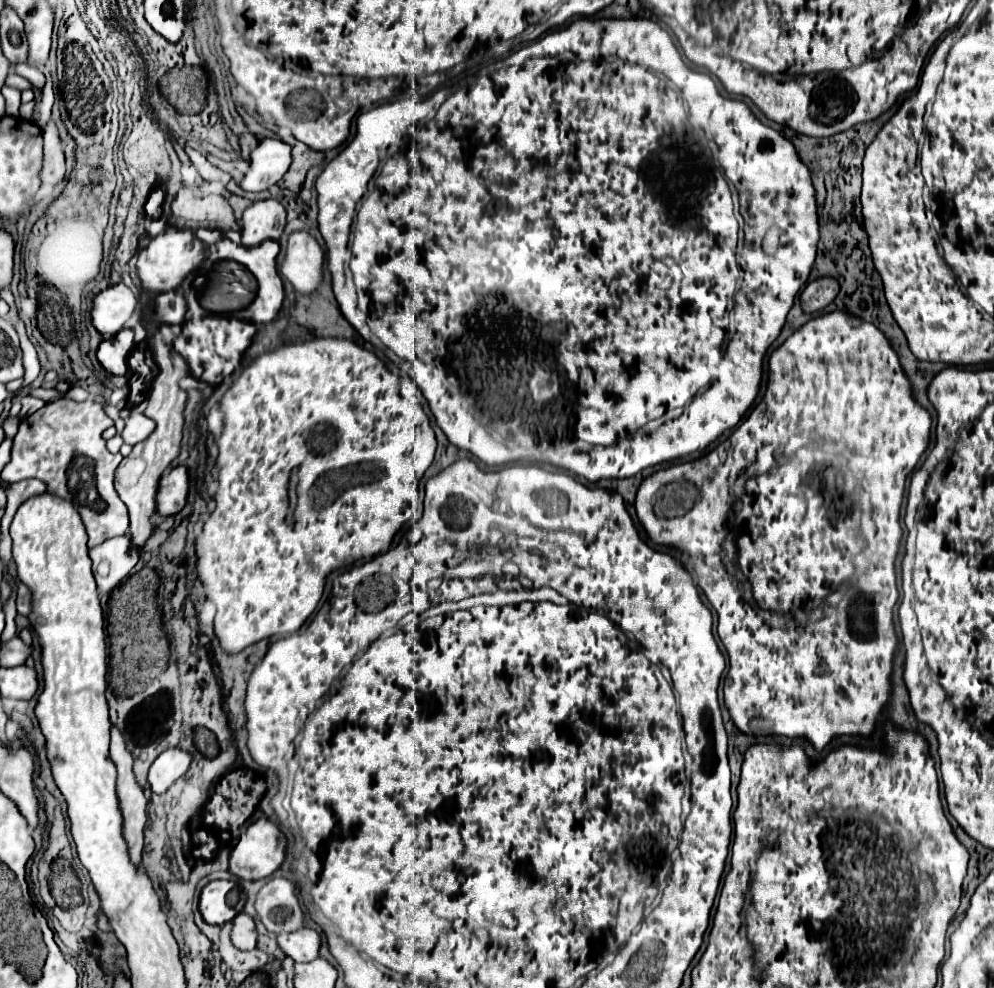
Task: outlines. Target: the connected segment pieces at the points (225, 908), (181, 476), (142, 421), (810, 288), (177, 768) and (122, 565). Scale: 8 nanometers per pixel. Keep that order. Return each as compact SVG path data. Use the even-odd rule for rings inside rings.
M210 881L202 893L200 893L200 901L198 901L198 909L202 913L202 919L210 925L224 925L228 921L234 919L236 909L232 909L226 903L226 895L228 891L234 887L234 881Z
M174 467L170 473L164 473L158 481L158 495L156 495L156 513L160 515L174 515L186 503L188 493L188 471L186 467Z
M130 413L128 419L126 419L126 425L124 425L124 431L120 433L120 437L128 445L136 445L138 441L146 439L150 431L154 431L154 423L146 415Z
M822 277L806 285L806 289L800 293L800 305L804 313L814 313L824 309L840 291L840 285L836 279Z
M180 747L168 749L156 757L148 771L148 783L152 793L164 793L176 779L180 779L190 767L190 755Z
M130 535L106 539L106 543L90 549L92 573L102 595L110 595L138 563L138 551L130 543Z

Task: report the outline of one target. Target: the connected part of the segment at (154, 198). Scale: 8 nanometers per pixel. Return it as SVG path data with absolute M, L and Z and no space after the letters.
M154 191L152 195L150 195L150 199L148 199L148 205L146 205L146 211L148 211L148 217L150 219L158 219L160 215L162 215L162 209L160 209L160 203L158 201L162 201L162 191Z

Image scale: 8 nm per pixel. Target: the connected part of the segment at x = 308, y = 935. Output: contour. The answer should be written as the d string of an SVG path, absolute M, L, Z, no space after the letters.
M298 929L294 933L280 933L276 935L278 949L294 959L294 961L312 961L318 957L318 947L320 947L320 937L312 929Z

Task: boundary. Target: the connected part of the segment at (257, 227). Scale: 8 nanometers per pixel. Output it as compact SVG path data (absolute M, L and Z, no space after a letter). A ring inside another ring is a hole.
M276 199L254 201L242 215L242 245L254 247L266 239L278 241L286 225L286 211Z

